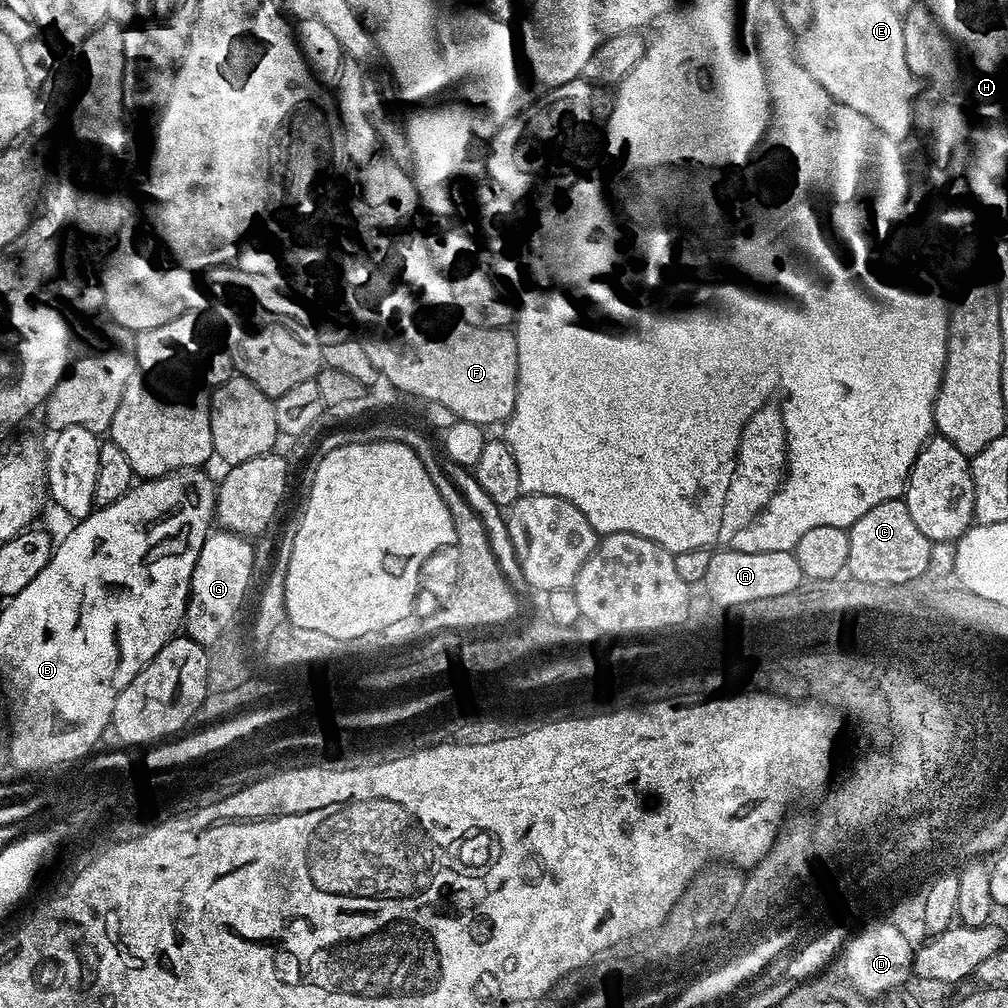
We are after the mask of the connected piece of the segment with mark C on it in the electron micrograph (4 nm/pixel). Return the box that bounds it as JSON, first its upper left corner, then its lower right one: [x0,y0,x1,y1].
[846,499,933,585]

